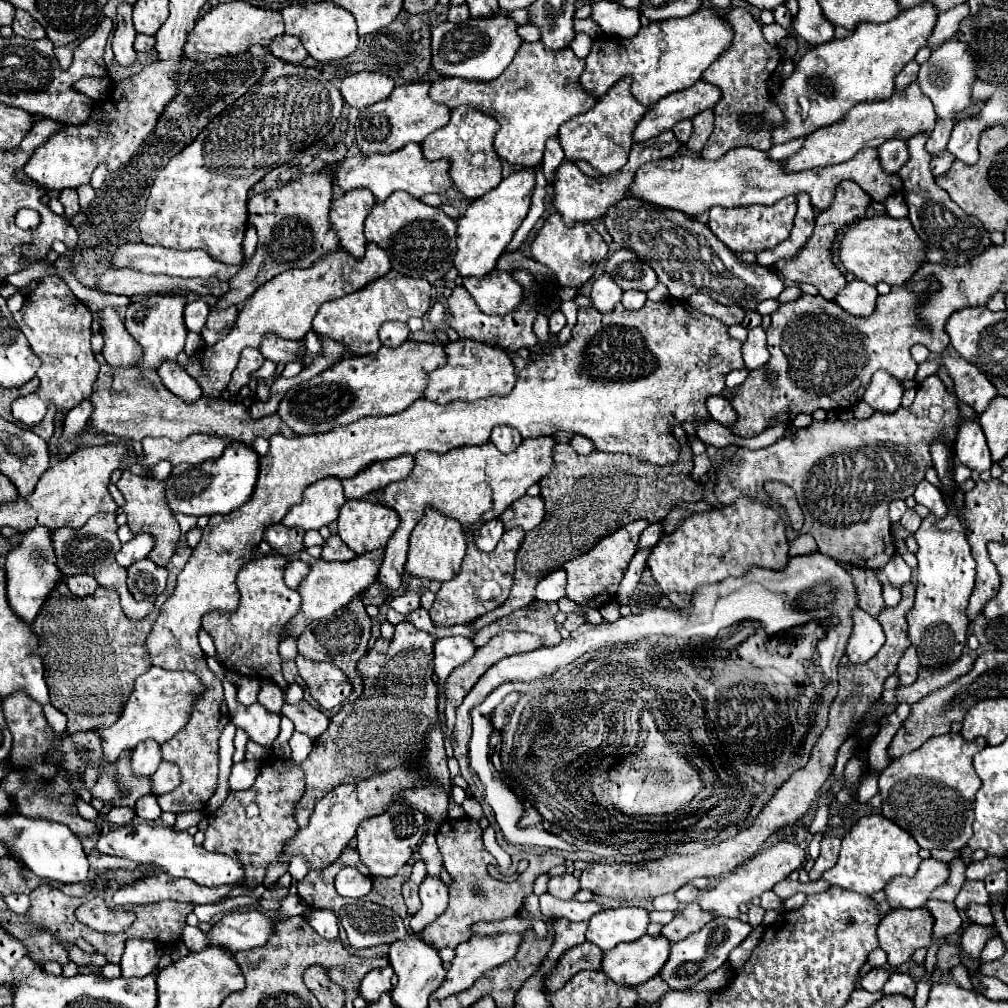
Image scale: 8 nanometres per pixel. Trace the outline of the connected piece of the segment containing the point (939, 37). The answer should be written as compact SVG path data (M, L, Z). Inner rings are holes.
M959 4L957 8L951 8L949 12L941 12L939 14L939 20L937 20L937 26L929 38L929 48L937 48L941 46L943 42L947 42L949 38L953 38L957 32L959 32L959 24L963 18L969 16L969 4Z

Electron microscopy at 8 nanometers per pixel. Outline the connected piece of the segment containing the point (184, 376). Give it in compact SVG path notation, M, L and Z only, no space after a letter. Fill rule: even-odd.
M165 360L159 368L157 374L161 376L163 384L167 390L171 390L173 394L177 394L179 398L183 398L185 402L195 402L201 396L201 388L199 384L185 372L183 366L179 366L173 360Z

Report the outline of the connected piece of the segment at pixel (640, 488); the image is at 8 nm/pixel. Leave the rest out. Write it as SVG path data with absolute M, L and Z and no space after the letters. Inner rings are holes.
M677 426L673 428L673 436L677 438L681 450L677 462L671 466L641 464L635 456L597 450L589 456L581 456L569 444L557 444L553 452L555 466L539 482L547 514L535 530L525 534L525 540L517 552L517 570L511 594L503 606L495 608L487 616L481 616L469 626L481 630L483 626L531 604L535 600L535 586L543 576L561 568L567 560L589 552L595 542L609 536L609 532L615 532L617 528L639 518L659 522L675 504L699 502L703 498L703 486L691 478L693 452L689 448L687 434L681 426Z

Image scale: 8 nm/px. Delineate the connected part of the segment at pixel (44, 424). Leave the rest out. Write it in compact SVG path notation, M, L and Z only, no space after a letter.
M51 406L49 408L49 412L45 414L45 418L37 424L37 426L23 426L23 428L27 428L27 430L33 430L35 434L39 434L39 436L53 436L53 430L55 430L55 426L53 426L53 416L55 416L55 406Z

